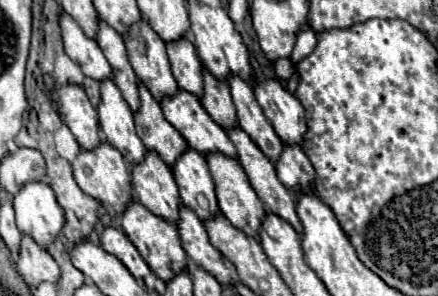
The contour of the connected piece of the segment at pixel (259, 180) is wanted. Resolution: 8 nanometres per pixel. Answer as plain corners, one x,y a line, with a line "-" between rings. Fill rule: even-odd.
232,128
232,130
228,130
228,136
230,136
230,140
234,142
234,146
236,146
236,150
238,150
240,166
242,166
242,168
244,168
244,172
248,174
248,180
250,180
252,188
256,190
258,198
266,204
266,206
264,206
264,208
266,208
266,212
270,212
270,214
276,214
276,216
284,218
286,222
290,222
290,224
292,224
292,228
294,228
298,234
302,234
300,218
298,218
298,214
296,214
296,200
294,200
294,196
284,188
284,184
276,178
276,168
274,168
272,160
270,160
270,158
266,158
266,156
262,154
262,150
260,150
252,140
250,140
250,136
248,136
242,128

